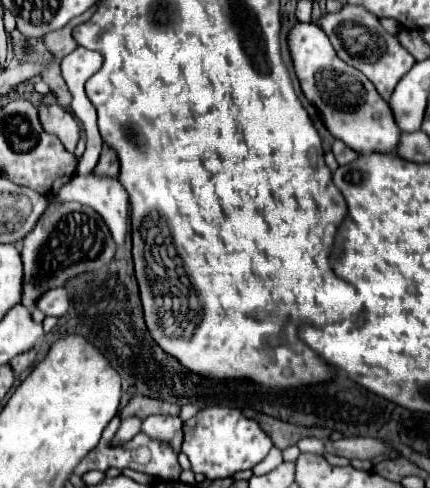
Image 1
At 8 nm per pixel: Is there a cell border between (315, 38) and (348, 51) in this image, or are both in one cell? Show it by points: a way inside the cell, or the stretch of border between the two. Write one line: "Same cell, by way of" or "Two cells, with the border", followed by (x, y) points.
Two cells, with the border (318, 24), (328, 35), (336, 54), (346, 64), (362, 72), (374, 84), (378, 94), (388, 101)

